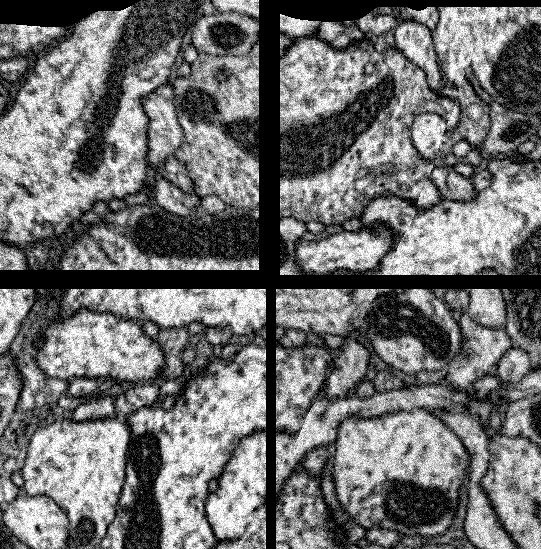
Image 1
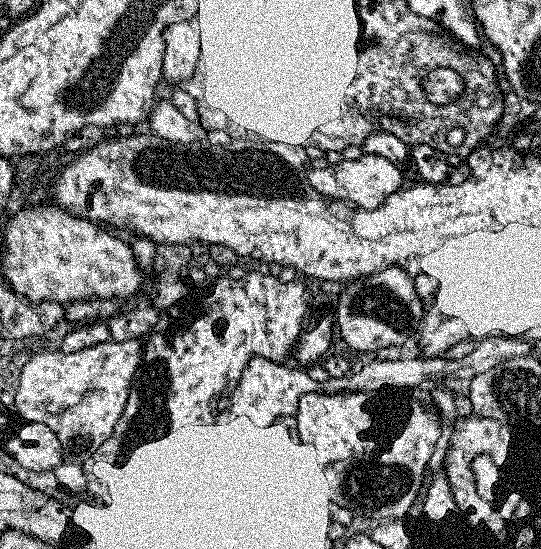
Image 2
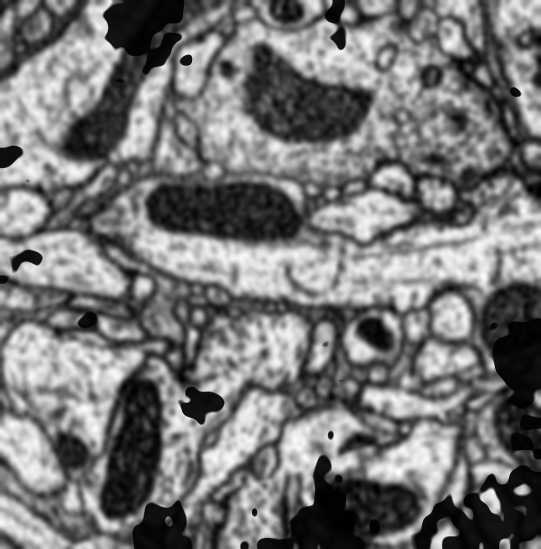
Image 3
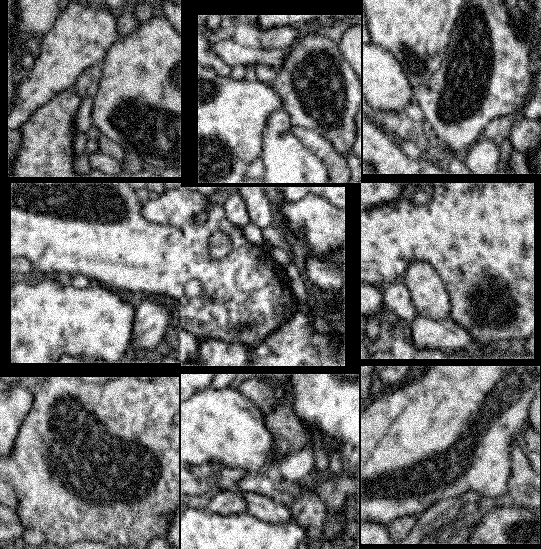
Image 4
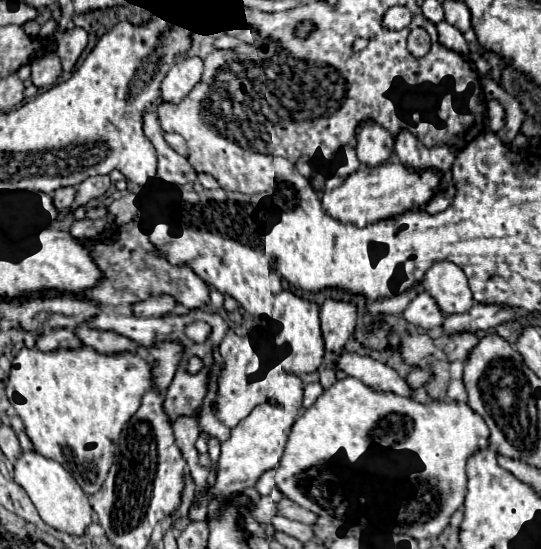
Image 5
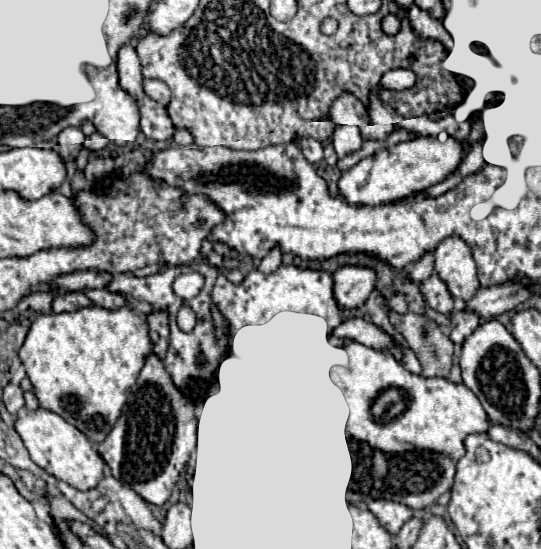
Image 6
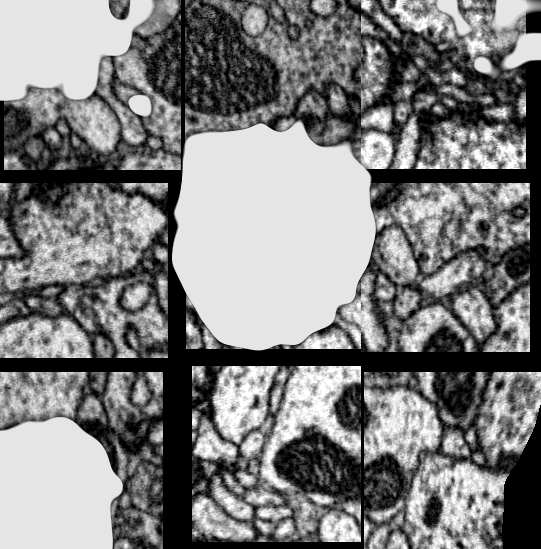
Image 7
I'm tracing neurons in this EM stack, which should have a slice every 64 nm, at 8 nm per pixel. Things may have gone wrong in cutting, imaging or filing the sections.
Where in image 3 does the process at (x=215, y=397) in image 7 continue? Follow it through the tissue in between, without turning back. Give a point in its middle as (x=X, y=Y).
(x=258, y=419)

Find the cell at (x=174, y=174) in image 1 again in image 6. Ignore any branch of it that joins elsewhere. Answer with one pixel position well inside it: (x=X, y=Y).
(x=156, y=89)

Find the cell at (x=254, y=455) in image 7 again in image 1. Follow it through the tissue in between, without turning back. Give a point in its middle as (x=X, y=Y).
(x=315, y=462)

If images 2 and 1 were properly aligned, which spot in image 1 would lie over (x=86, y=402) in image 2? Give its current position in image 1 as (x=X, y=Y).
(x=88, y=475)

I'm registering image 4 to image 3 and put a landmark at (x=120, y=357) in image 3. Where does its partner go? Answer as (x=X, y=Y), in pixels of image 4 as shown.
(x=275, y=543)

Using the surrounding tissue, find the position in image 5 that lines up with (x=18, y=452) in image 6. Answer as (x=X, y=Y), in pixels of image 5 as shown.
(x=23, y=502)

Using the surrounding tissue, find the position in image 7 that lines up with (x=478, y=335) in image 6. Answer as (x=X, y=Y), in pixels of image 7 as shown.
(x=422, y=321)

